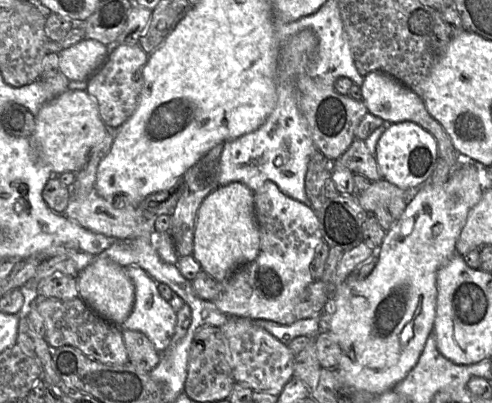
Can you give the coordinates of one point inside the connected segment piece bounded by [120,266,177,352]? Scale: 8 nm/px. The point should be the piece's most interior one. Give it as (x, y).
(152, 315)

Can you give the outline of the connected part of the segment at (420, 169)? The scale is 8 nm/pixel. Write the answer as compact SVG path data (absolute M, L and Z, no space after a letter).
M411 121L388 124L378 140L375 154L382 179L408 191L415 191L429 182L438 158L434 136Z

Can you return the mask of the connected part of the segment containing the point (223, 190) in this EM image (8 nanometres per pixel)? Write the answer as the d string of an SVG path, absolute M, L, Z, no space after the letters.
M240 182L220 185L202 202L197 213L192 255L202 271L222 282L243 265L254 261L260 248L260 231L255 215L255 193Z

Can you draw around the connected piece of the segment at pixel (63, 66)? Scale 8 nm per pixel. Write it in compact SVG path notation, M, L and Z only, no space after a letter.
M83 39L58 54L59 70L69 81L88 81L105 62L110 49L97 40Z

